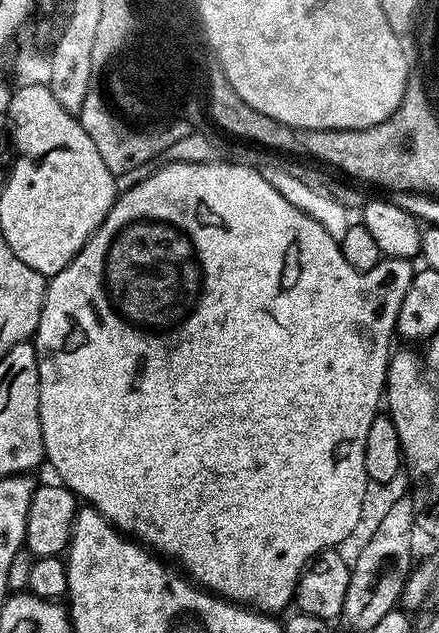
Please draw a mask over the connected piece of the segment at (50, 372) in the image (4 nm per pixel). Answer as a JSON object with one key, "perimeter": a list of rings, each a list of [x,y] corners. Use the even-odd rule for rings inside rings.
{"perimeter":[[[233,159],[196,162],[176,161],[155,170],[151,176],[143,175],[138,184],[123,191],[108,210],[104,222],[91,235],[86,243],[72,258],[64,270],[49,277],[46,285],[46,301],[40,314],[38,331],[32,337],[34,353],[38,355],[38,409],[40,410],[40,426],[42,427],[42,450],[45,459],[50,460],[59,481],[65,484],[79,501],[85,502],[113,524],[119,532],[133,538],[137,543],[156,550],[157,555],[173,562],[195,584],[221,596],[224,600],[232,600],[248,608],[267,614],[278,614],[281,608],[291,607],[294,591],[302,572],[307,564],[318,555],[320,550],[334,550],[342,544],[358,528],[362,520],[362,503],[366,500],[368,481],[364,470],[364,441],[368,439],[368,426],[372,426],[374,417],[379,415],[380,405],[384,400],[386,390],[386,368],[390,365],[392,345],[390,339],[395,339],[400,314],[400,302],[404,302],[404,294],[408,294],[408,286],[416,271],[415,265],[409,260],[392,260],[382,258],[374,268],[360,272],[345,261],[341,246],[334,241],[328,230],[308,214],[302,213],[268,182],[257,167],[249,168],[246,162],[235,162]]]}

